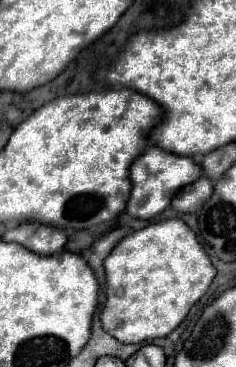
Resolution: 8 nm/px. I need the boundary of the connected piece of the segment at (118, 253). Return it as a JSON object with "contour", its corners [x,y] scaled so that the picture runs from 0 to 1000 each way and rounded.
{"contour":[[[767,594],[648,605],[538,638],[453,698],[445,741],[453,823],[428,877],[521,937],[708,916],[775,877],[809,834],[852,817],[919,747],[826,632]]]}

